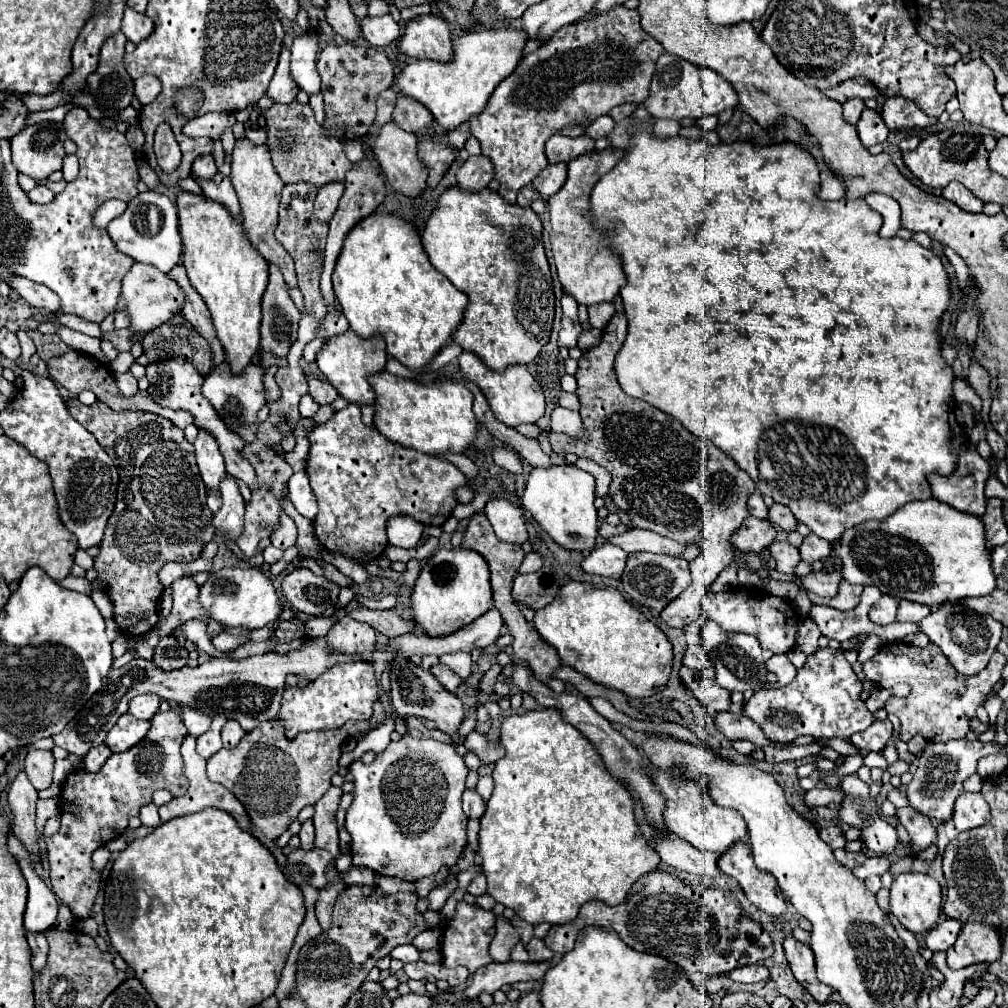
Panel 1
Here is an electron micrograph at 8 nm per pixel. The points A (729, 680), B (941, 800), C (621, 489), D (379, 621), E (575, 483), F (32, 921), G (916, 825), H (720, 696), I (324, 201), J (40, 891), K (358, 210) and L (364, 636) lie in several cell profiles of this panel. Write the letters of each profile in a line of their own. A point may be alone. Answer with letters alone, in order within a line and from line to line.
A
B
C
D
E
F J
G
H
I
K
L

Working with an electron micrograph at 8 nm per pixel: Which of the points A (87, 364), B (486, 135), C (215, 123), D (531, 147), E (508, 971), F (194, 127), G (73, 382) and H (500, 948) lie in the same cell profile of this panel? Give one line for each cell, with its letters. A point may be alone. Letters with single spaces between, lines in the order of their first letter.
A G
B D
C F
E
H

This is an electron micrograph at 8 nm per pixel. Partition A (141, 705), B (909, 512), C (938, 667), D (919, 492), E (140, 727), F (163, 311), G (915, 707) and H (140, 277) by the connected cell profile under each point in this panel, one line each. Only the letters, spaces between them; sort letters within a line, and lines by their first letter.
A
B
C G
D
E
F H

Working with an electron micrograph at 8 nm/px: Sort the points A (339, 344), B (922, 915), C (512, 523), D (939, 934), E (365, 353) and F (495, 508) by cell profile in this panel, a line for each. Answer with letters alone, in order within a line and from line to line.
A E
B
C F
D

